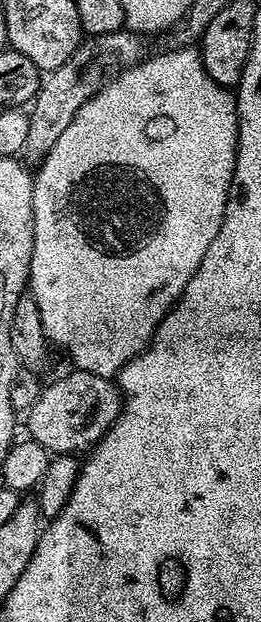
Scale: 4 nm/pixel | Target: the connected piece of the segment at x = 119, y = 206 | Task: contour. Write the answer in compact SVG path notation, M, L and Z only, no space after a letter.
M176 48L180 50L172 50L169 54L156 54L145 57L136 63L135 66L128 67L127 70L121 70L111 80L105 81L104 87L100 89L93 98L86 104L82 104L82 108L70 120L70 125L66 128L66 132L62 132L62 136L58 136L58 144L54 144L54 148L50 148L50 152L39 163L38 169L35 171L34 181L32 184L32 215L34 216L34 244L32 245L32 259L30 260L30 268L28 269L27 285L30 287L30 297L38 304L38 316L42 316L42 328L44 335L48 337L49 343L53 347L61 346L66 353L72 357L71 365L77 370L85 370L86 372L94 372L103 378L112 378L119 375L120 369L130 361L136 358L144 351L149 342L151 342L156 329L160 327L160 321L163 320L168 311L176 305L180 299L180 294L184 290L184 285L191 280L194 272L198 272L198 268L202 264L202 256L206 256L206 248L210 248L210 244L214 244L214 236L218 236L220 226L224 222L224 209L228 203L228 193L232 187L232 177L234 176L234 168L236 167L236 149L238 148L238 136L240 135L240 121L238 120L238 112L236 111L236 95L227 86L220 86L214 80L210 80L210 76L206 72L206 68L202 64L199 53L192 48Z

